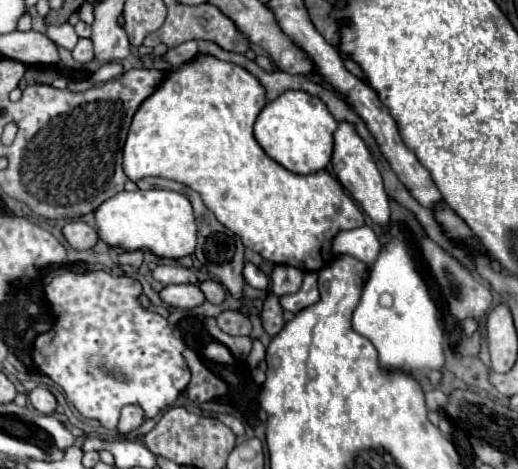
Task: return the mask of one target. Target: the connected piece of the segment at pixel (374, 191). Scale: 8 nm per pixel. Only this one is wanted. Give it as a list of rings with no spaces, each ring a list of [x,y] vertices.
[[[340,121],[338,129],[334,133],[334,148],[332,154],[332,167],[338,181],[350,191],[350,195],[358,201],[358,205],[370,215],[370,219],[378,225],[384,225],[388,229],[390,223],[390,207],[388,207],[388,193],[384,191],[380,171],[364,143],[364,139],[358,135],[356,127],[348,121]]]

